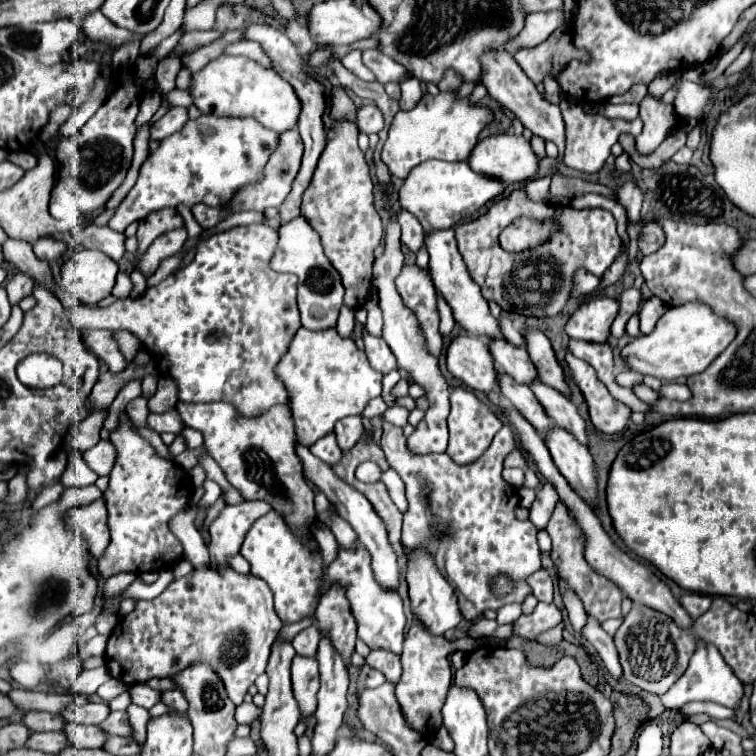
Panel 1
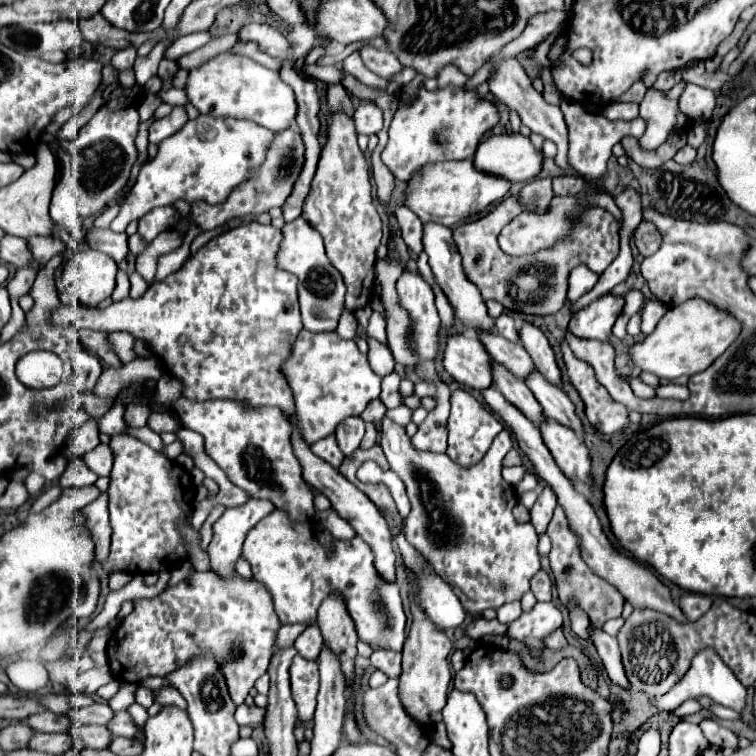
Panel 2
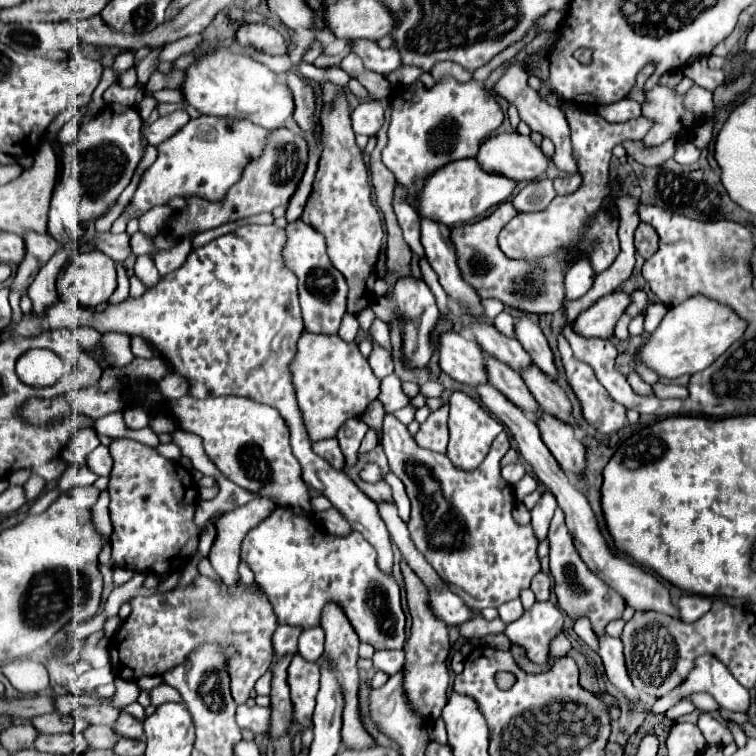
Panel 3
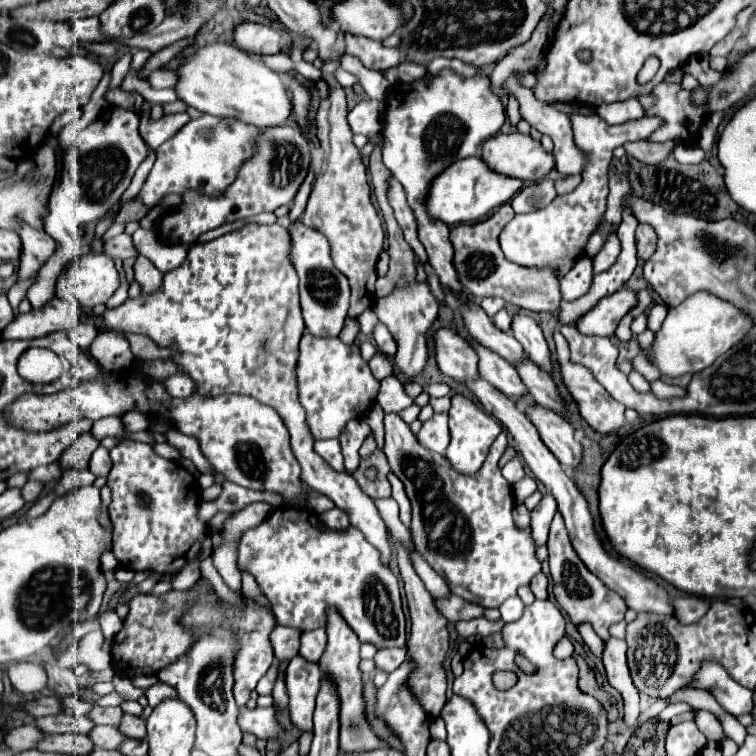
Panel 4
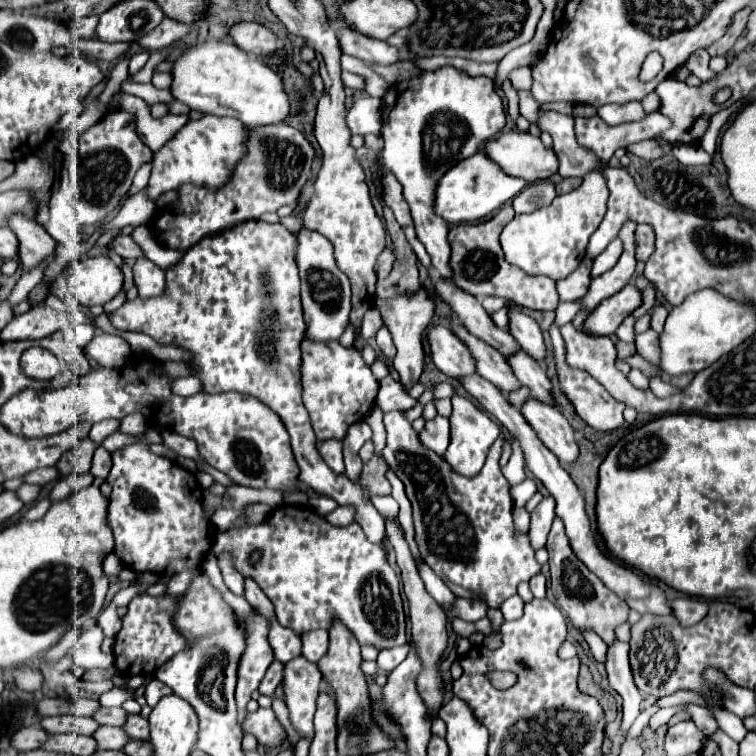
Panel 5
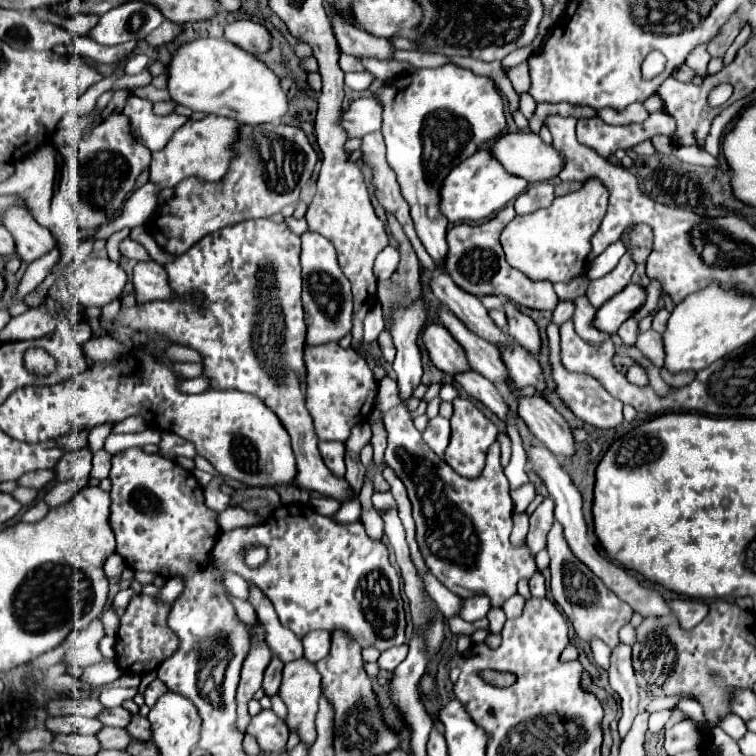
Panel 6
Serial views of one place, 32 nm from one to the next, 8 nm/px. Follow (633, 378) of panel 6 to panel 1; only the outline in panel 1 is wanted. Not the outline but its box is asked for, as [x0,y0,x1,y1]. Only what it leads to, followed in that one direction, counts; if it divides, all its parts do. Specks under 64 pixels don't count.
[634,384,658,404]

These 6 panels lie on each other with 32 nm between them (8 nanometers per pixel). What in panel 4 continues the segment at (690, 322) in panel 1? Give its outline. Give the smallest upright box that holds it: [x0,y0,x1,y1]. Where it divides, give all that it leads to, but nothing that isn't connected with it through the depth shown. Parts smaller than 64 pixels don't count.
[650,292,754,378]

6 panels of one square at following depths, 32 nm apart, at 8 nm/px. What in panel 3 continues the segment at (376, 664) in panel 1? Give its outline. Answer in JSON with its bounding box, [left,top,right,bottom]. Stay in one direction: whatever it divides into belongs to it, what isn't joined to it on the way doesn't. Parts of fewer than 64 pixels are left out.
[372,650,404,674]

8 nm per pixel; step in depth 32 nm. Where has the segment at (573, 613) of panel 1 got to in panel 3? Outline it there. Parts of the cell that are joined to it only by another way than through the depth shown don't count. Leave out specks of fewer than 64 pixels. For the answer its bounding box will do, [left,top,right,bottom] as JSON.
[574,620,600,652]

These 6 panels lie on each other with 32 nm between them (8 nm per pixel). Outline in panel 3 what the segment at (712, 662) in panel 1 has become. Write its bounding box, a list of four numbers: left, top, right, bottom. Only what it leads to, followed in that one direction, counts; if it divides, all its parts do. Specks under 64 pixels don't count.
[652,656,750,714]

